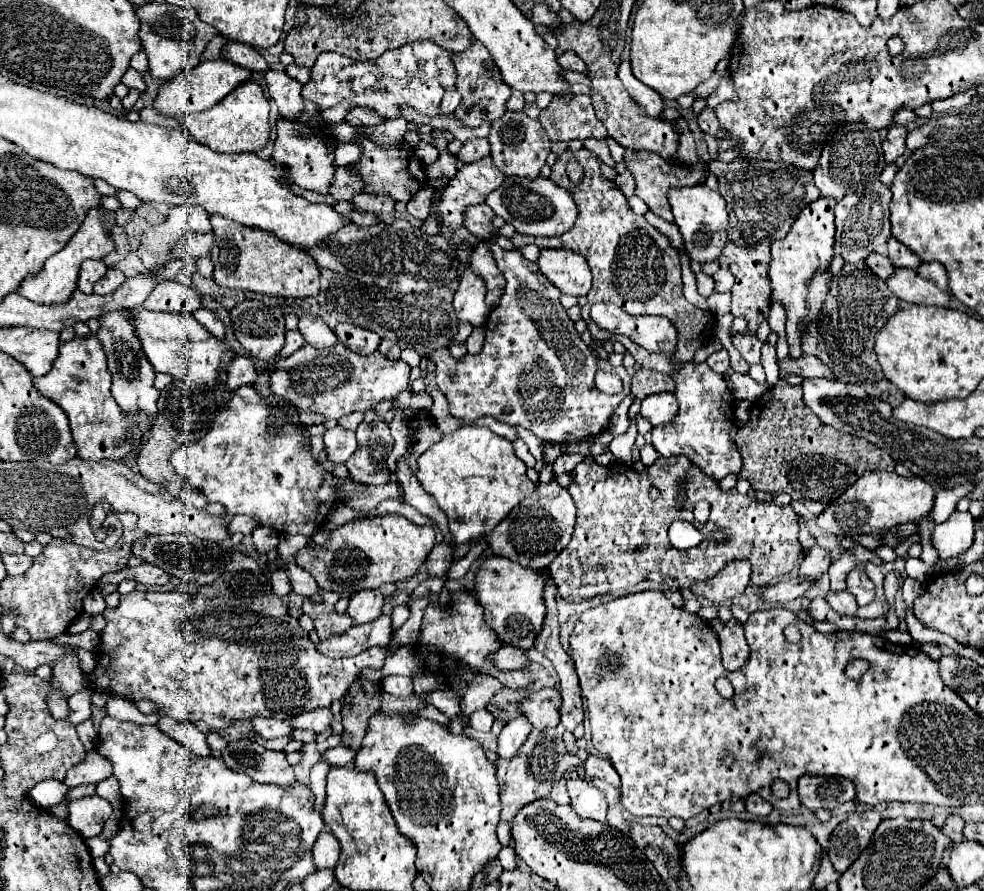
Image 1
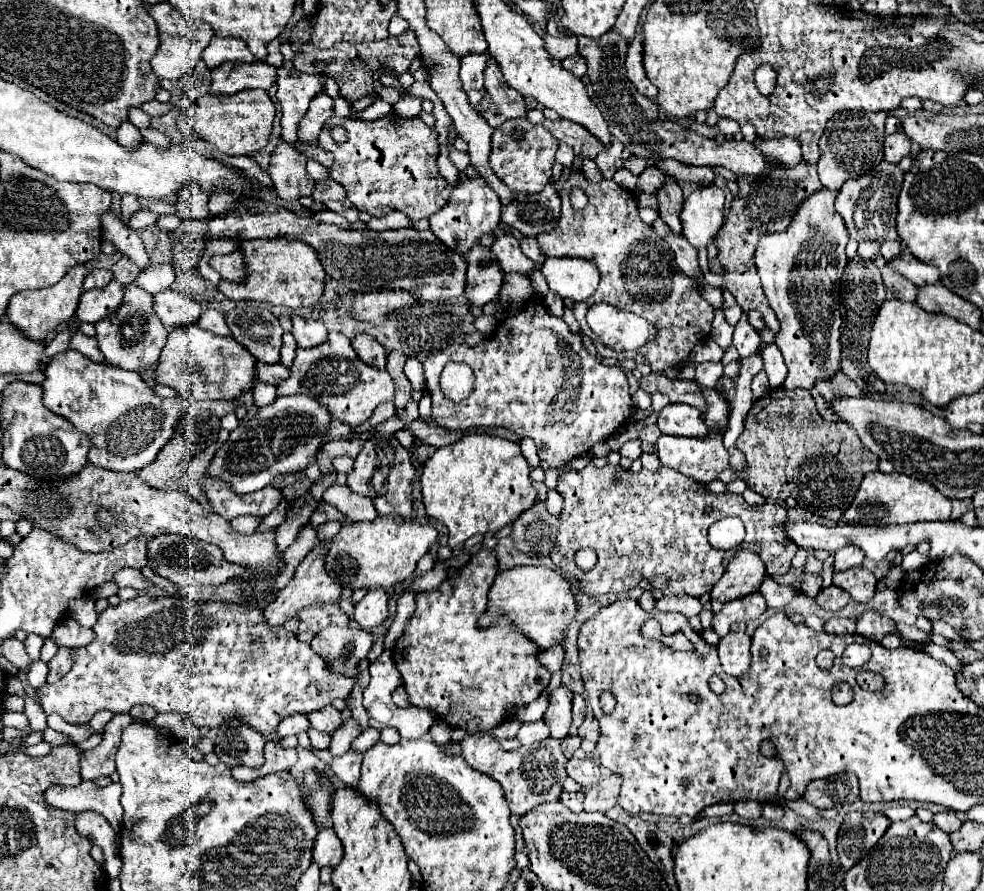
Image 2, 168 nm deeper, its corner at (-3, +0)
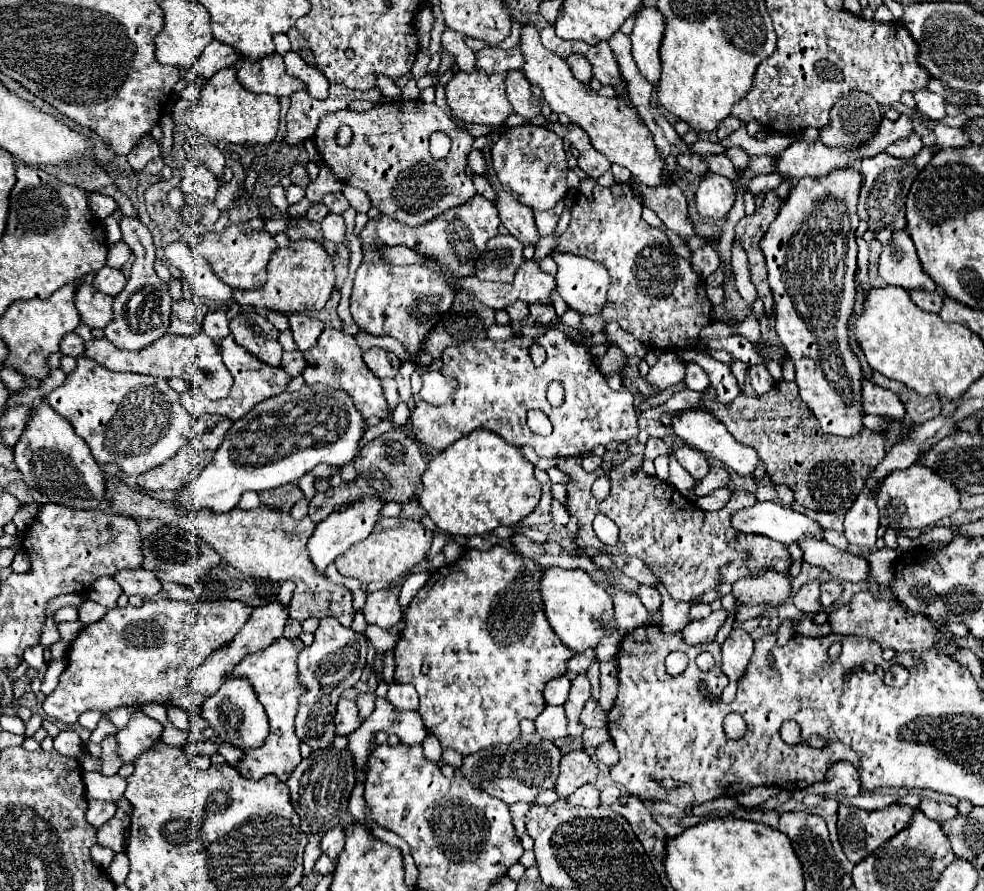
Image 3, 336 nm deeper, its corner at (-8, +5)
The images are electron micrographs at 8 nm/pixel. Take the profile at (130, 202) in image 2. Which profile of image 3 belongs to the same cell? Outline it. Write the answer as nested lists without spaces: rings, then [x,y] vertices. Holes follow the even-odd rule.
[[[122,215],[120,217],[120,229],[122,229],[124,243],[132,249],[136,261],[134,261],[134,265],[130,269],[130,277],[126,281],[126,287],[114,299],[114,305],[112,305],[114,319],[104,329],[104,333],[106,333],[106,339],[110,343],[114,343],[116,347],[128,349],[128,351],[138,351],[138,349],[148,347],[150,343],[154,343],[156,339],[160,339],[168,331],[172,299],[168,295],[168,285],[154,271],[156,253],[154,253],[152,233],[148,231],[148,227],[142,225],[138,217]]]

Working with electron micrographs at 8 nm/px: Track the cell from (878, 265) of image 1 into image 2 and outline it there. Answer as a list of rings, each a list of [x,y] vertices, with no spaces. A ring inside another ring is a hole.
[[[883,264],[881,266],[881,274],[883,274],[883,284],[887,290],[891,290],[899,300],[905,300],[905,302],[913,302],[915,300],[915,286],[905,278],[901,276],[895,268],[891,268],[891,264]]]

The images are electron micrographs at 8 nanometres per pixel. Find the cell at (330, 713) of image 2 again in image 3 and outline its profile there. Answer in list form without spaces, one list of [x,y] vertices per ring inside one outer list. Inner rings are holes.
[[[340,699],[338,711],[336,711],[336,733],[338,735],[350,735],[362,725],[362,719],[358,715],[358,705],[356,701]]]

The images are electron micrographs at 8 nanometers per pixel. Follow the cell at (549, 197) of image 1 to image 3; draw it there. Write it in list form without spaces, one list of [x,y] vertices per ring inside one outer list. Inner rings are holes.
[[[560,201],[560,205],[556,205],[554,209],[550,209],[550,211],[546,211],[546,213],[536,213],[536,211],[534,211],[536,227],[538,227],[538,233],[540,233],[542,237],[554,233],[554,229],[556,229],[556,225],[558,225],[558,219],[560,219],[562,211],[564,211],[564,203],[562,203],[562,201]]]

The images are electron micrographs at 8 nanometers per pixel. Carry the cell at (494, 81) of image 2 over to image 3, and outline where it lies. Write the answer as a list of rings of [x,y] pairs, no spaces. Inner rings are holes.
[[[510,71],[506,75],[506,93],[514,111],[520,113],[524,119],[530,121],[542,113],[542,103],[538,103],[538,99],[532,95],[530,83],[524,73]]]

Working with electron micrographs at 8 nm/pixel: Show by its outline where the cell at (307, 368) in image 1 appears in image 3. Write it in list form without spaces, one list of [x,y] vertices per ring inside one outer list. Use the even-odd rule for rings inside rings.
[[[328,327],[318,337],[316,345],[308,353],[304,353],[304,357],[308,361],[308,367],[304,369],[302,377],[306,379],[308,385],[324,383],[324,385],[330,385],[334,389],[344,389],[356,401],[356,407],[360,409],[364,419],[370,419],[370,417],[386,419],[386,417],[390,417],[390,407],[382,395],[380,379],[374,377],[374,373],[368,371],[368,367],[364,365],[362,351],[360,351],[354,337],[344,335],[340,329]]]

